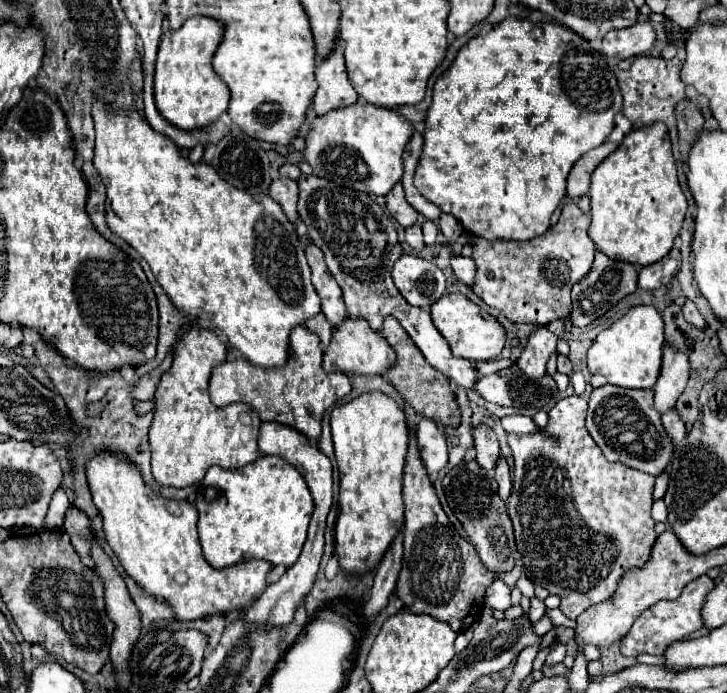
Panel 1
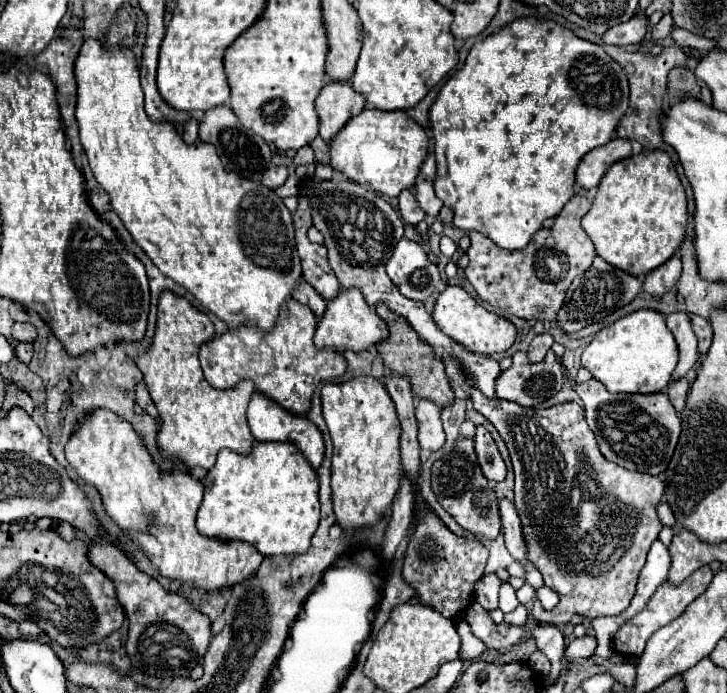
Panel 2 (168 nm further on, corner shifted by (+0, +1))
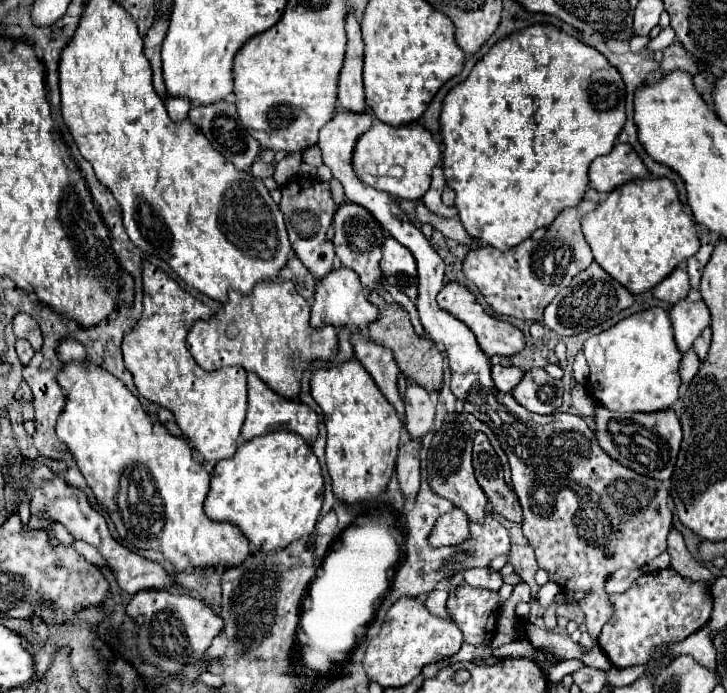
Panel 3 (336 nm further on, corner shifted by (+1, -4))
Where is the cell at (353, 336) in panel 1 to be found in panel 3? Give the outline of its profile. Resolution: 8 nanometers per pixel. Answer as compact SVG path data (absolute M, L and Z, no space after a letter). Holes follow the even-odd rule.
M340 266L336 270L330 270L330 274L326 274L322 280L318 280L314 302L312 302L312 320L310 320L314 328L320 328L324 324L332 324L336 328L338 326L366 326L376 318L378 318L378 308L368 302L364 288L358 276L354 274L354 270Z

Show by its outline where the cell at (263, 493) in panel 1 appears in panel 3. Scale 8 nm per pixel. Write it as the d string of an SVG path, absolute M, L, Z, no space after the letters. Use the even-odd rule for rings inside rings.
M276 430L240 444L232 458L220 460L216 464L212 472L210 492L204 502L204 510L212 520L226 520L236 524L254 550L272 552L286 548L292 540L314 532L316 520L322 510L322 500L324 500L324 478L318 458L314 456L310 444L304 438L296 436L296 432Z

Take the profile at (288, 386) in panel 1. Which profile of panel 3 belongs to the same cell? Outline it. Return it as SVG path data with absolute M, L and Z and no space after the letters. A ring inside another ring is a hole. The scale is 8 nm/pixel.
M258 282L250 294L230 290L228 302L222 304L210 320L198 320L192 324L186 336L186 344L194 360L208 372L218 370L222 366L240 364L248 372L256 372L280 396L296 398L300 392L300 378L304 368L316 360L332 360L336 356L338 334L334 326L310 326L310 304L300 294L296 294L292 282Z

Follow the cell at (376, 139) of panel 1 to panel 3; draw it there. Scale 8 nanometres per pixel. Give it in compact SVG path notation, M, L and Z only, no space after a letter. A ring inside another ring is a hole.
M374 122L372 128L360 138L356 144L354 154L354 168L358 168L360 180L364 180L368 186L388 192L398 200L422 200L422 196L430 188L432 170L440 164L442 150L438 142L432 138L432 134L422 128L420 124L408 124L400 128L392 128L384 122ZM392 170L398 170L396 176Z

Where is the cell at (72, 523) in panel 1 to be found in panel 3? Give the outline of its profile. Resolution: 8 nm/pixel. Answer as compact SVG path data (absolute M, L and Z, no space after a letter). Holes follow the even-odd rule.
M144 590L134 594L126 608L128 616L138 624L138 642L140 654L152 662L154 666L176 674L182 670L184 664L200 660L202 654L210 648L212 640L224 628L222 618L202 600L192 598L180 592L166 592L166 590Z

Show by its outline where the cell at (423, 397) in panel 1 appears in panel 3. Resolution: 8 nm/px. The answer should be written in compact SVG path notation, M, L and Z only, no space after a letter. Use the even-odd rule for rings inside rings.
M370 292L370 302L376 302L376 306L380 310L378 318L372 324L368 324L370 338L394 352L394 358L396 358L400 370L408 376L408 380L420 382L428 392L440 390L440 386L442 386L442 370L444 370L444 356L442 356L442 352L436 350L432 340L422 338L422 336L418 336L414 332L414 328L410 324L410 318L408 318L408 312L400 304L388 302L378 292Z

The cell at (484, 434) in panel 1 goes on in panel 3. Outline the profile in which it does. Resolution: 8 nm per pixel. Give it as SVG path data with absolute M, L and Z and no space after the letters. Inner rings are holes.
M478 432L474 438L474 472L476 480L482 486L490 510L508 518L510 522L522 522L522 508L514 490L510 490L504 482L504 470L498 454L490 446L486 434Z

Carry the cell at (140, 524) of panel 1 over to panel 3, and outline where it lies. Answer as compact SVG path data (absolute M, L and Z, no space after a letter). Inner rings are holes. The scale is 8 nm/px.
M94 360L66 362L58 372L58 384L66 394L66 404L56 422L58 438L72 450L76 464L94 492L98 504L110 514L122 540L136 548L158 550L170 560L178 572L194 568L230 568L244 562L250 554L248 540L230 522L214 522L204 512L204 500L210 490L210 474L202 468L202 462L194 458L194 448L184 440L172 436L152 414L148 414L140 400L126 388L122 380L102 370Z

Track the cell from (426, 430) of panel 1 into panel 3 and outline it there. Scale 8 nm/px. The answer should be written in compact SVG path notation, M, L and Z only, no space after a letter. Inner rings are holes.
M408 382L404 394L406 420L404 426L412 438L422 438L434 424L434 404L430 394L416 382Z

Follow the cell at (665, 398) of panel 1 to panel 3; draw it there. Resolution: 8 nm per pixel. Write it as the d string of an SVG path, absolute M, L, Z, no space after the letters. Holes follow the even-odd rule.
M680 300L678 304L672 306L670 320L674 326L676 344L678 344L680 352L684 352L692 346L692 342L700 336L700 332L706 326L710 326L710 312L702 300L698 300L698 302Z

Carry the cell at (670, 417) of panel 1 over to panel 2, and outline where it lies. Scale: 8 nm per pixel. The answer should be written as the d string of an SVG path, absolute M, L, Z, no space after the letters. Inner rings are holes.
M681 379L681 381L673 381L669 387L667 387L667 395L669 395L669 401L673 403L675 411L681 413L685 409L685 399L687 399L687 393L689 393L689 387L691 383L687 379Z

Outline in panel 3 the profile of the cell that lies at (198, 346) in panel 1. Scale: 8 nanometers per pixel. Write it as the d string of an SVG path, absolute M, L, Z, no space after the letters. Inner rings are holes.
M148 260L142 262L142 282L144 282L144 310L140 320L124 334L124 340L122 340L124 364L132 372L138 392L150 402L158 402L160 406L168 408L174 414L176 424L184 432L184 438L198 450L204 462L210 462L210 460L218 462L218 460L230 458L240 444L240 428L246 416L246 404L248 404L246 370L242 366L226 366L214 372L202 370L186 348L186 334L192 322L204 320L206 316L212 314L212 310L204 306L200 300L196 300L190 292L182 290L174 278L170 278L164 270L152 266Z

